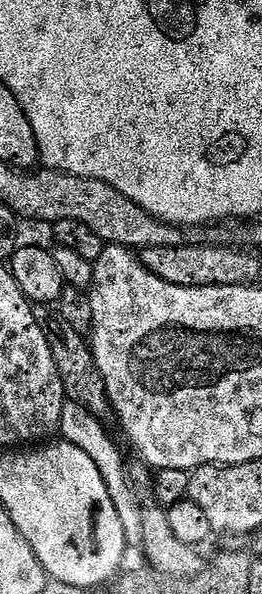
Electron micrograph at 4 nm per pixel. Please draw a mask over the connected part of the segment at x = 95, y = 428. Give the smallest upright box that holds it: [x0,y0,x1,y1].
[58,400,145,550]

